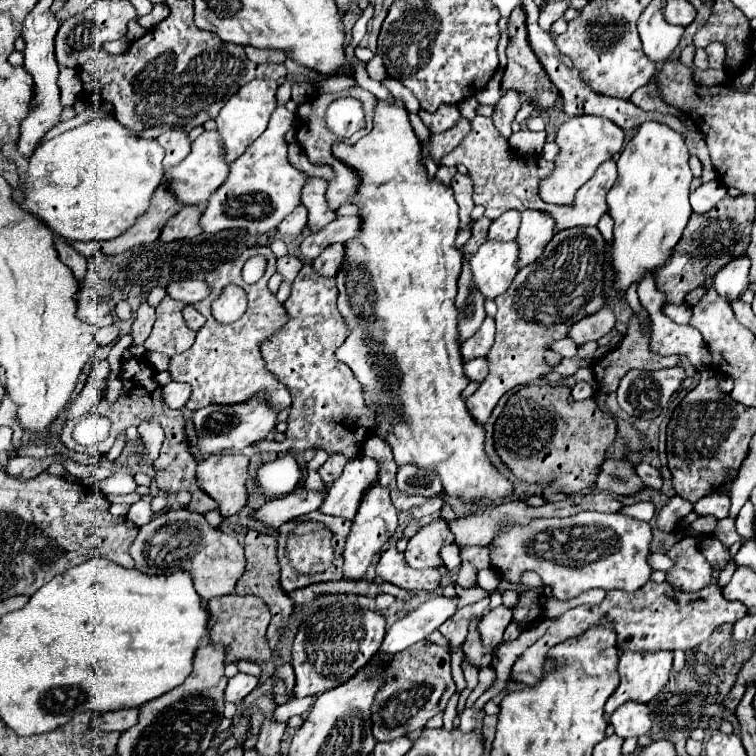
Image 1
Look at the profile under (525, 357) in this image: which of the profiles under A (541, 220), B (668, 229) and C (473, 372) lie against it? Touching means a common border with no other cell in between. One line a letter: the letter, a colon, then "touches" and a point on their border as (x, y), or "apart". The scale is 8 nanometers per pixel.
A: touches (541, 252)
B: touches (607, 256)
C: touches (487, 367)

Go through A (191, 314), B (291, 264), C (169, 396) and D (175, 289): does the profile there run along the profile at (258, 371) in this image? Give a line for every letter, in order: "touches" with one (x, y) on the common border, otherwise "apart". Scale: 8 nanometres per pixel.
A: touches (201, 315)
B: touches (275, 264)
C: touches (188, 384)
D: touches (206, 295)

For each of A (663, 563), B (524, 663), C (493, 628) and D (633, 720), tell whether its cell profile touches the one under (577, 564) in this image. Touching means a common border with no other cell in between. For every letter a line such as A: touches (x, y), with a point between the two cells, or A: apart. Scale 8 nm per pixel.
A: touches (647, 562)
B: touches (628, 591)
C: apart
D: apart

